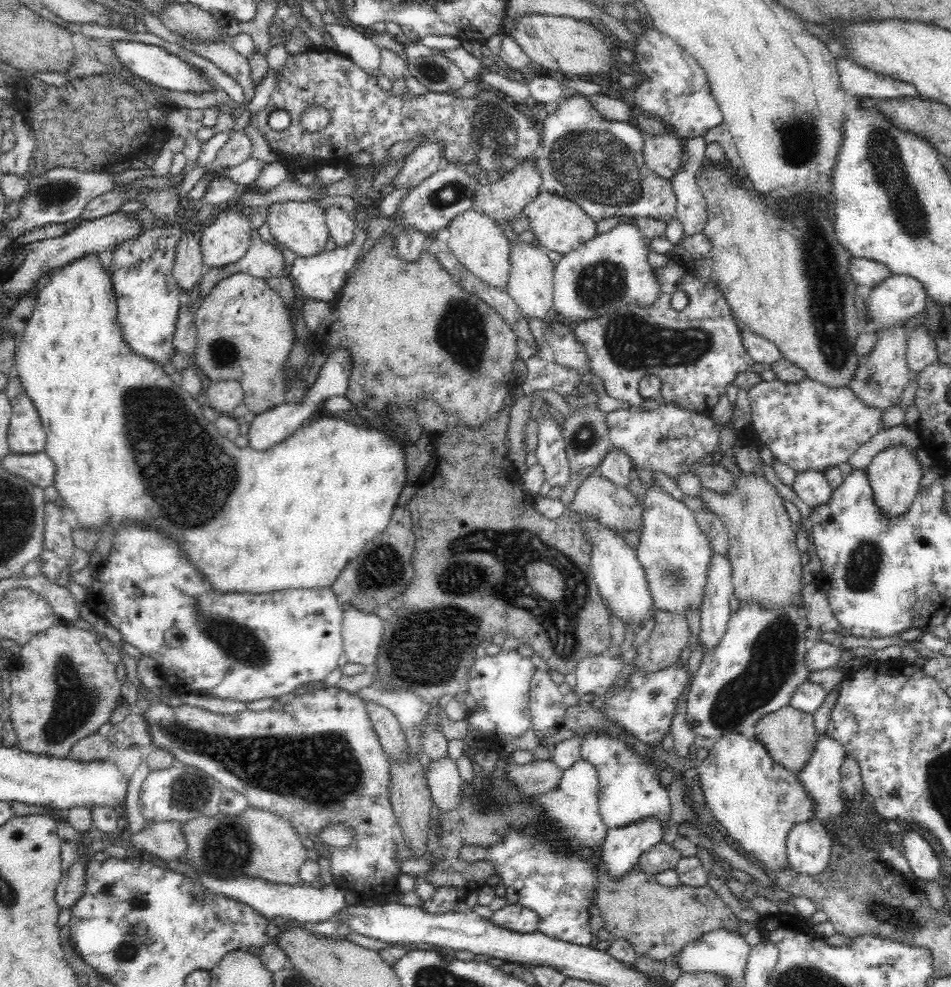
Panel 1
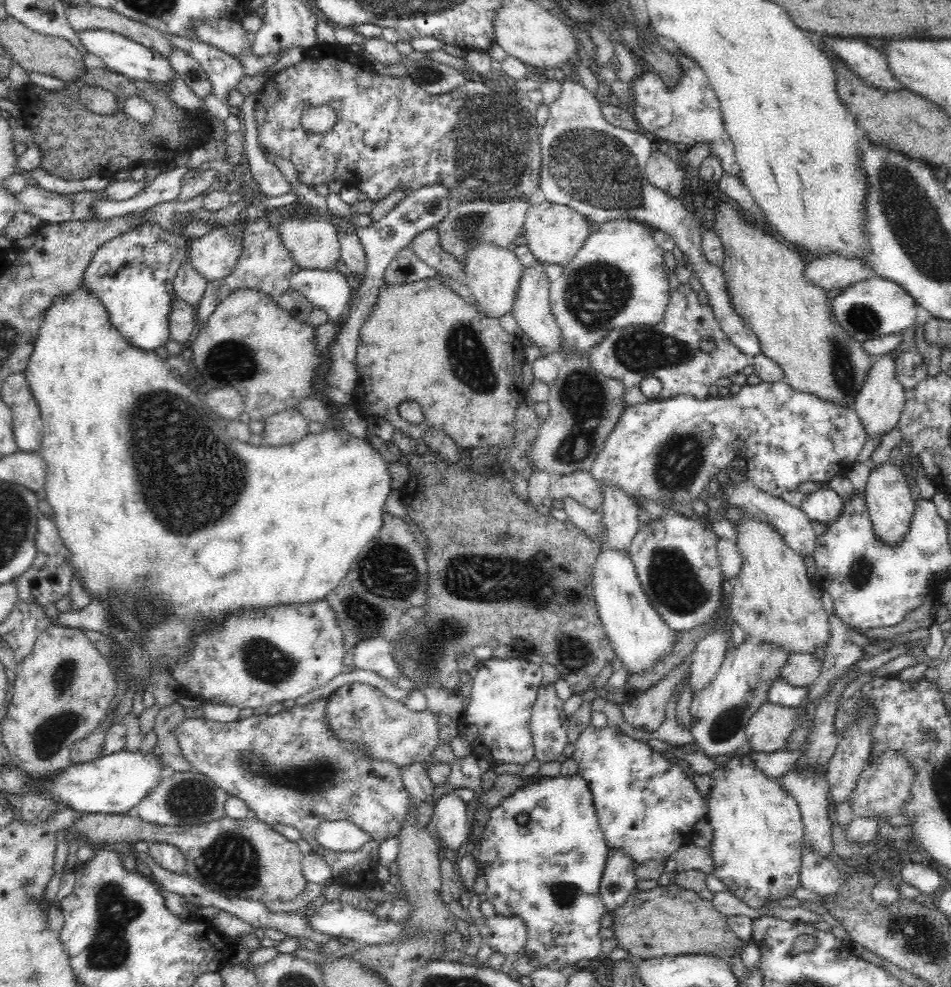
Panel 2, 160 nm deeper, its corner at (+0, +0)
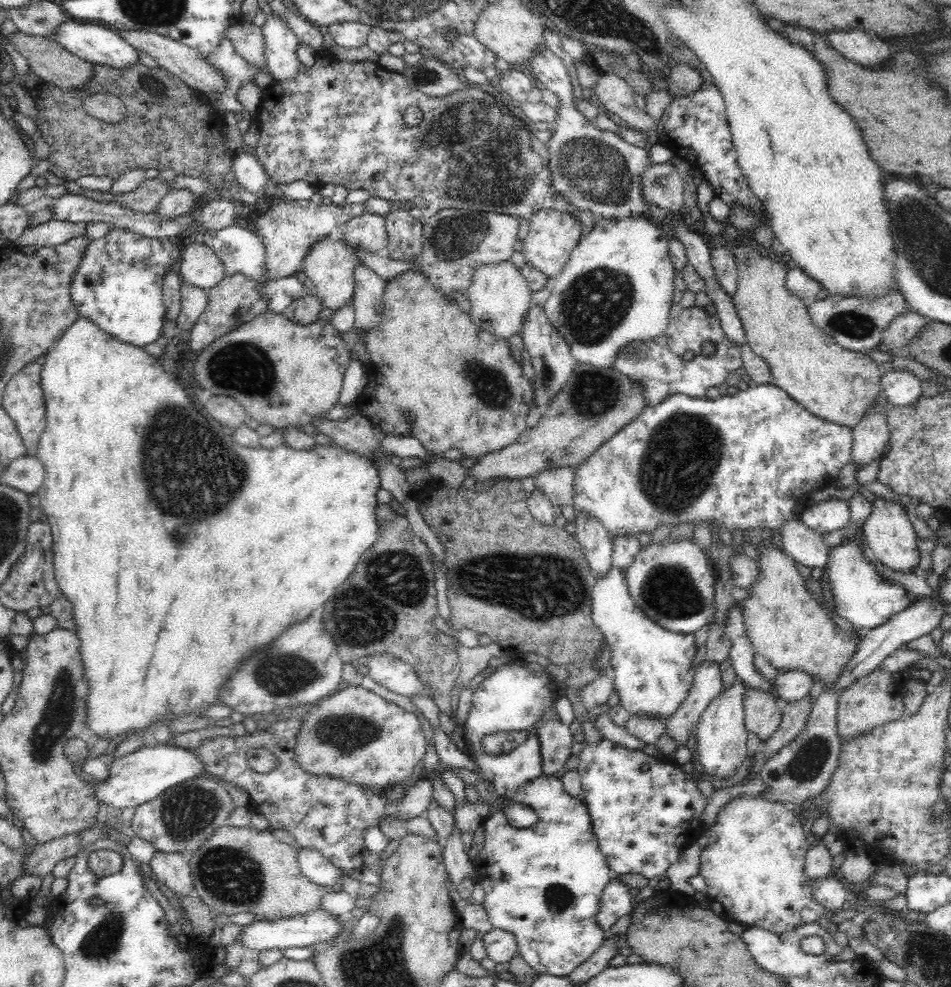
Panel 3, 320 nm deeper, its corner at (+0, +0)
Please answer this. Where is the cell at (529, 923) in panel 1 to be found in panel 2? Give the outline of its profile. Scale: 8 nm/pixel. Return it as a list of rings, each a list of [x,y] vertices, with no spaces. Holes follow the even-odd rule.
[[[495,916],[477,926],[482,935],[483,945],[492,949],[494,954],[504,958],[521,954],[527,942],[526,924],[518,918]]]

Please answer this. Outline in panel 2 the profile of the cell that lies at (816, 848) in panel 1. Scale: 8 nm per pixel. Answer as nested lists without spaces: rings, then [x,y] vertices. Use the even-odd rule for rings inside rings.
[[[806,844],[803,846],[804,850],[801,856],[801,886],[808,888],[812,892],[819,894],[822,897],[835,895],[841,887],[841,875],[838,867],[826,857],[820,857],[818,853],[812,853],[810,849],[806,849]]]

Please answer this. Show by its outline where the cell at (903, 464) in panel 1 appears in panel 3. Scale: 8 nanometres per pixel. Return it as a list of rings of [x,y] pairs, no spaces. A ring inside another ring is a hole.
[[[878,499],[873,502],[872,514],[865,520],[862,529],[868,548],[872,550],[880,564],[894,572],[905,574],[918,572],[921,560],[917,541],[920,539],[912,528],[912,523],[910,523],[904,508],[890,500]]]

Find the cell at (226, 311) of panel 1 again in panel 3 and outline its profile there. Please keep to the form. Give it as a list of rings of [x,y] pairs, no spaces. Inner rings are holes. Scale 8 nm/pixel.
[[[266,311],[205,348],[197,356],[194,368],[205,395],[234,398],[242,405],[248,419],[260,425],[270,424],[274,429],[304,426],[308,429],[314,417],[323,415],[338,404],[344,372],[352,361],[351,356],[342,333],[330,321],[319,318],[307,325],[297,325],[283,314]]]

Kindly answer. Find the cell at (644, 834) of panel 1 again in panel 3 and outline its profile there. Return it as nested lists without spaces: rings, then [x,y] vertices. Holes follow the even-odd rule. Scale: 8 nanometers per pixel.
[[[610,879],[603,890],[595,922],[607,935],[622,916],[633,911],[634,901],[628,890],[626,883],[618,879]]]

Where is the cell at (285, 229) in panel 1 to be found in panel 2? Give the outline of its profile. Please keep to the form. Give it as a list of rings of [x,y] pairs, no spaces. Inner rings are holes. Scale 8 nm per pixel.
[[[320,217],[280,223],[278,233],[300,269],[333,271],[341,259],[338,230]]]

